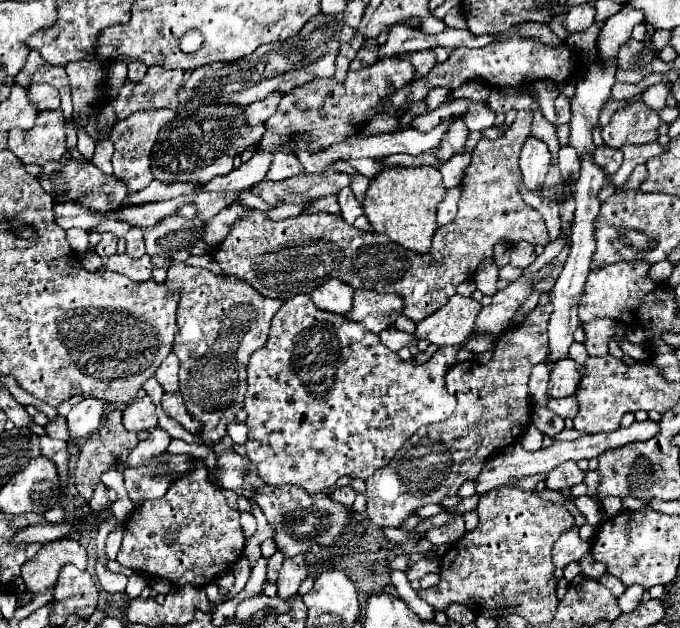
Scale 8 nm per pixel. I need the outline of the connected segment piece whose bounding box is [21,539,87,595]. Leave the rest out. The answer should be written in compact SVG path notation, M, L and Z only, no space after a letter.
M63 539L43 545L35 559L21 567L21 577L31 593L47 593L55 587L59 571L65 563L75 563L79 569L87 567L87 553L79 541Z

